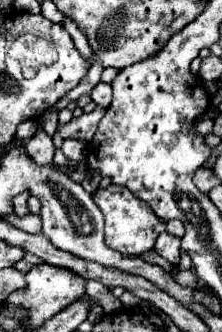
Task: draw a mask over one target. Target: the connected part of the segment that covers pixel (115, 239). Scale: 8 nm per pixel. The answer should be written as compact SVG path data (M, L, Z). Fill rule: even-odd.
M110 185L108 189L98 189L94 193L94 201L104 213L106 245L110 249L120 251L122 255L138 257L138 255L150 251L154 247L154 243L156 243L156 237L162 231L166 231L166 223L162 219L158 219L158 215L148 207L148 203L136 199L126 187Z

